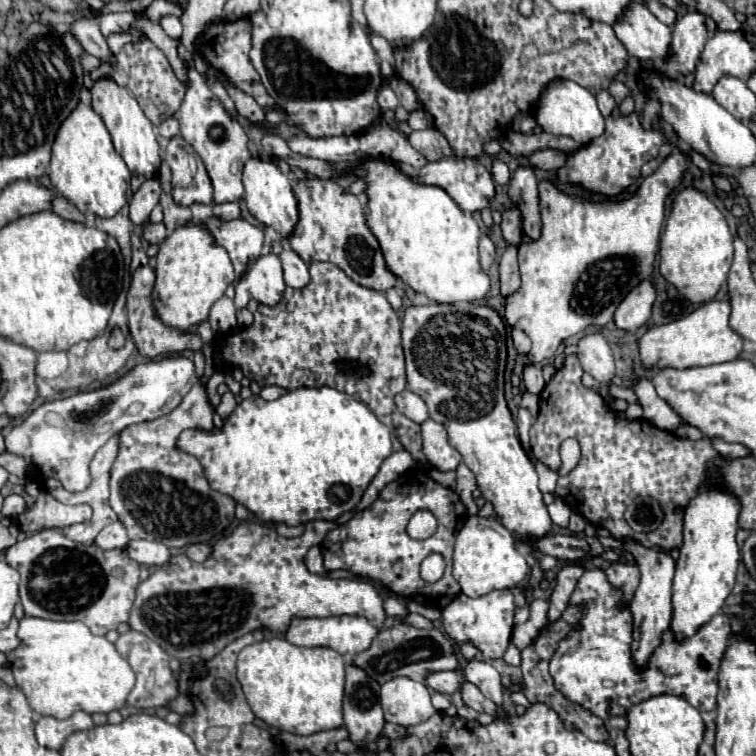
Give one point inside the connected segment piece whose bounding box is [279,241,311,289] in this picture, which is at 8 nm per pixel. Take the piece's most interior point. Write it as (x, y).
(296, 272)

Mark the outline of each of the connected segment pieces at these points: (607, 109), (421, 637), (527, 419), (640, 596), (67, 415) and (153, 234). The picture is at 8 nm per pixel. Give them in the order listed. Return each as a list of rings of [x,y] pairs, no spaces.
[[[601,91],[597,95],[597,103],[599,103],[599,111],[603,113],[603,117],[609,117],[615,111],[615,99],[609,95],[609,91]]]
[[[399,623],[385,631],[379,631],[379,635],[373,639],[371,647],[367,651],[359,653],[353,659],[353,663],[359,665],[361,669],[365,669],[369,673],[369,677],[373,677],[381,685],[391,681],[397,675],[425,683],[427,675],[431,675],[435,671],[455,671],[459,665],[457,655],[455,655],[455,643],[445,633],[441,633],[439,629],[433,629],[433,631],[417,629],[407,623]]]
[[[519,409],[519,415],[517,415],[517,427],[519,427],[519,437],[521,437],[521,443],[525,447],[525,451],[529,451],[529,427],[533,423],[533,417],[529,415],[527,409]]]
[[[623,539],[623,549],[635,557],[635,561],[639,565],[639,573],[641,573],[639,587],[635,591],[633,601],[629,603],[631,613],[633,613],[631,653],[633,653],[635,663],[639,663],[639,667],[647,667],[647,659],[651,659],[651,651],[655,651],[655,647],[659,647],[659,639],[661,639],[663,631],[669,629],[669,623],[671,623],[671,611],[673,611],[671,583],[673,583],[673,573],[675,573],[675,561],[665,551],[657,551],[655,557],[647,557],[647,547],[637,543],[635,539]]]
[[[183,355],[139,363],[127,375],[103,389],[81,391],[39,405],[21,425],[15,425],[7,433],[7,451],[27,457],[31,467],[35,471],[39,469],[41,477],[59,479],[67,491],[83,491],[91,483],[89,463],[107,439],[129,425],[169,415],[197,381],[199,377],[195,375],[193,361]]]
[[[145,223],[143,227],[143,239],[149,241],[149,243],[155,243],[155,245],[161,245],[167,237],[167,231],[165,231],[165,225],[163,223]]]

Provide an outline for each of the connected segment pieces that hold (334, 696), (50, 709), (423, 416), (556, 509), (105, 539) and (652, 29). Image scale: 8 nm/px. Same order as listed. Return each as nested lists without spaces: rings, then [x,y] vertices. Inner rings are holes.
[[[273,637],[261,643],[253,643],[239,653],[237,679],[243,687],[247,703],[255,717],[269,727],[289,731],[295,735],[313,735],[317,731],[337,729],[343,725],[343,685],[345,685],[345,657],[329,647],[295,647],[287,639]]]
[[[23,617],[19,623],[19,637],[23,643],[7,653],[7,661],[17,687],[37,713],[67,719],[75,711],[85,711],[89,715],[109,713],[119,711],[127,703],[127,695],[135,685],[135,673],[117,653],[115,645],[105,637],[95,637],[85,623]]]
[[[405,389],[405,391],[401,391],[399,395],[395,395],[395,405],[397,405],[397,409],[399,409],[405,417],[409,417],[409,419],[415,421],[415,423],[423,423],[423,421],[429,419],[425,401],[423,401],[419,395],[415,395],[413,391],[407,391],[407,389]]]
[[[555,499],[555,503],[551,503],[547,509],[549,509],[549,515],[551,515],[551,519],[553,519],[555,525],[567,527],[567,523],[569,523],[569,518],[572,513],[570,507],[567,507],[561,499]]]
[[[121,521],[107,525],[95,539],[95,545],[101,549],[117,549],[117,547],[123,549],[127,543],[129,543],[129,537],[127,537],[127,531]]]
[[[631,3],[613,29],[627,53],[641,61],[651,59],[663,63],[671,53],[671,27],[661,23],[641,3]]]

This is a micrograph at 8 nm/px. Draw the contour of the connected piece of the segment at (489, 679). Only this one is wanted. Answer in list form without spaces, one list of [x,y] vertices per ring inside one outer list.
[[[471,659],[465,667],[465,679],[473,685],[479,687],[479,691],[497,703],[499,713],[503,711],[503,684],[497,669],[487,663],[487,661],[479,661],[479,659]]]

